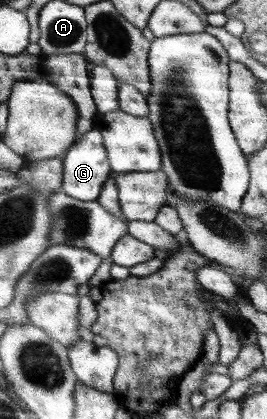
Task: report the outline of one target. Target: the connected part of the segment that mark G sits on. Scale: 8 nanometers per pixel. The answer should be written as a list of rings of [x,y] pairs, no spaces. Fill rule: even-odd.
[[[95,126],[86,132],[81,141],[71,146],[63,158],[63,177],[61,190],[77,200],[97,201],[103,191],[104,184],[112,175],[112,166],[108,162],[108,152],[104,146],[104,137]]]

